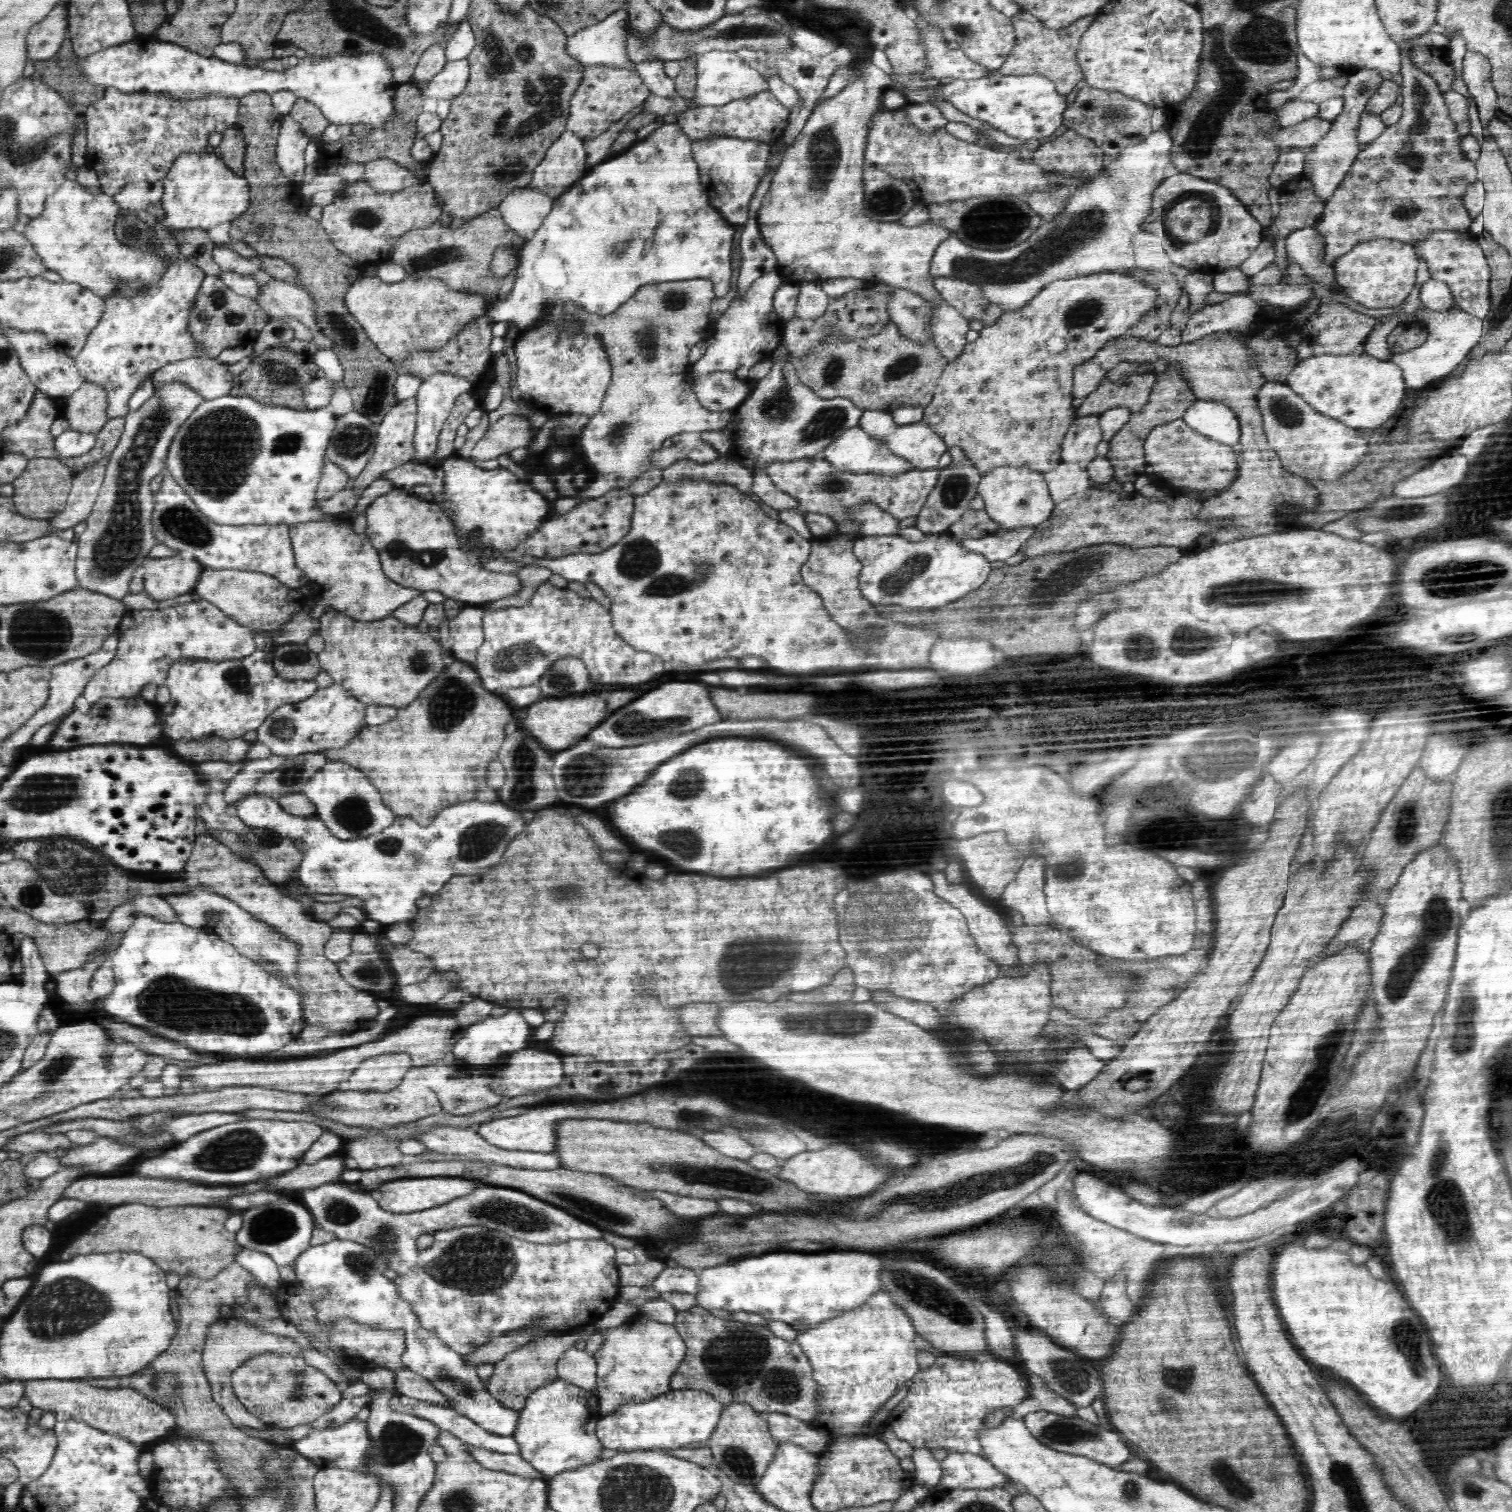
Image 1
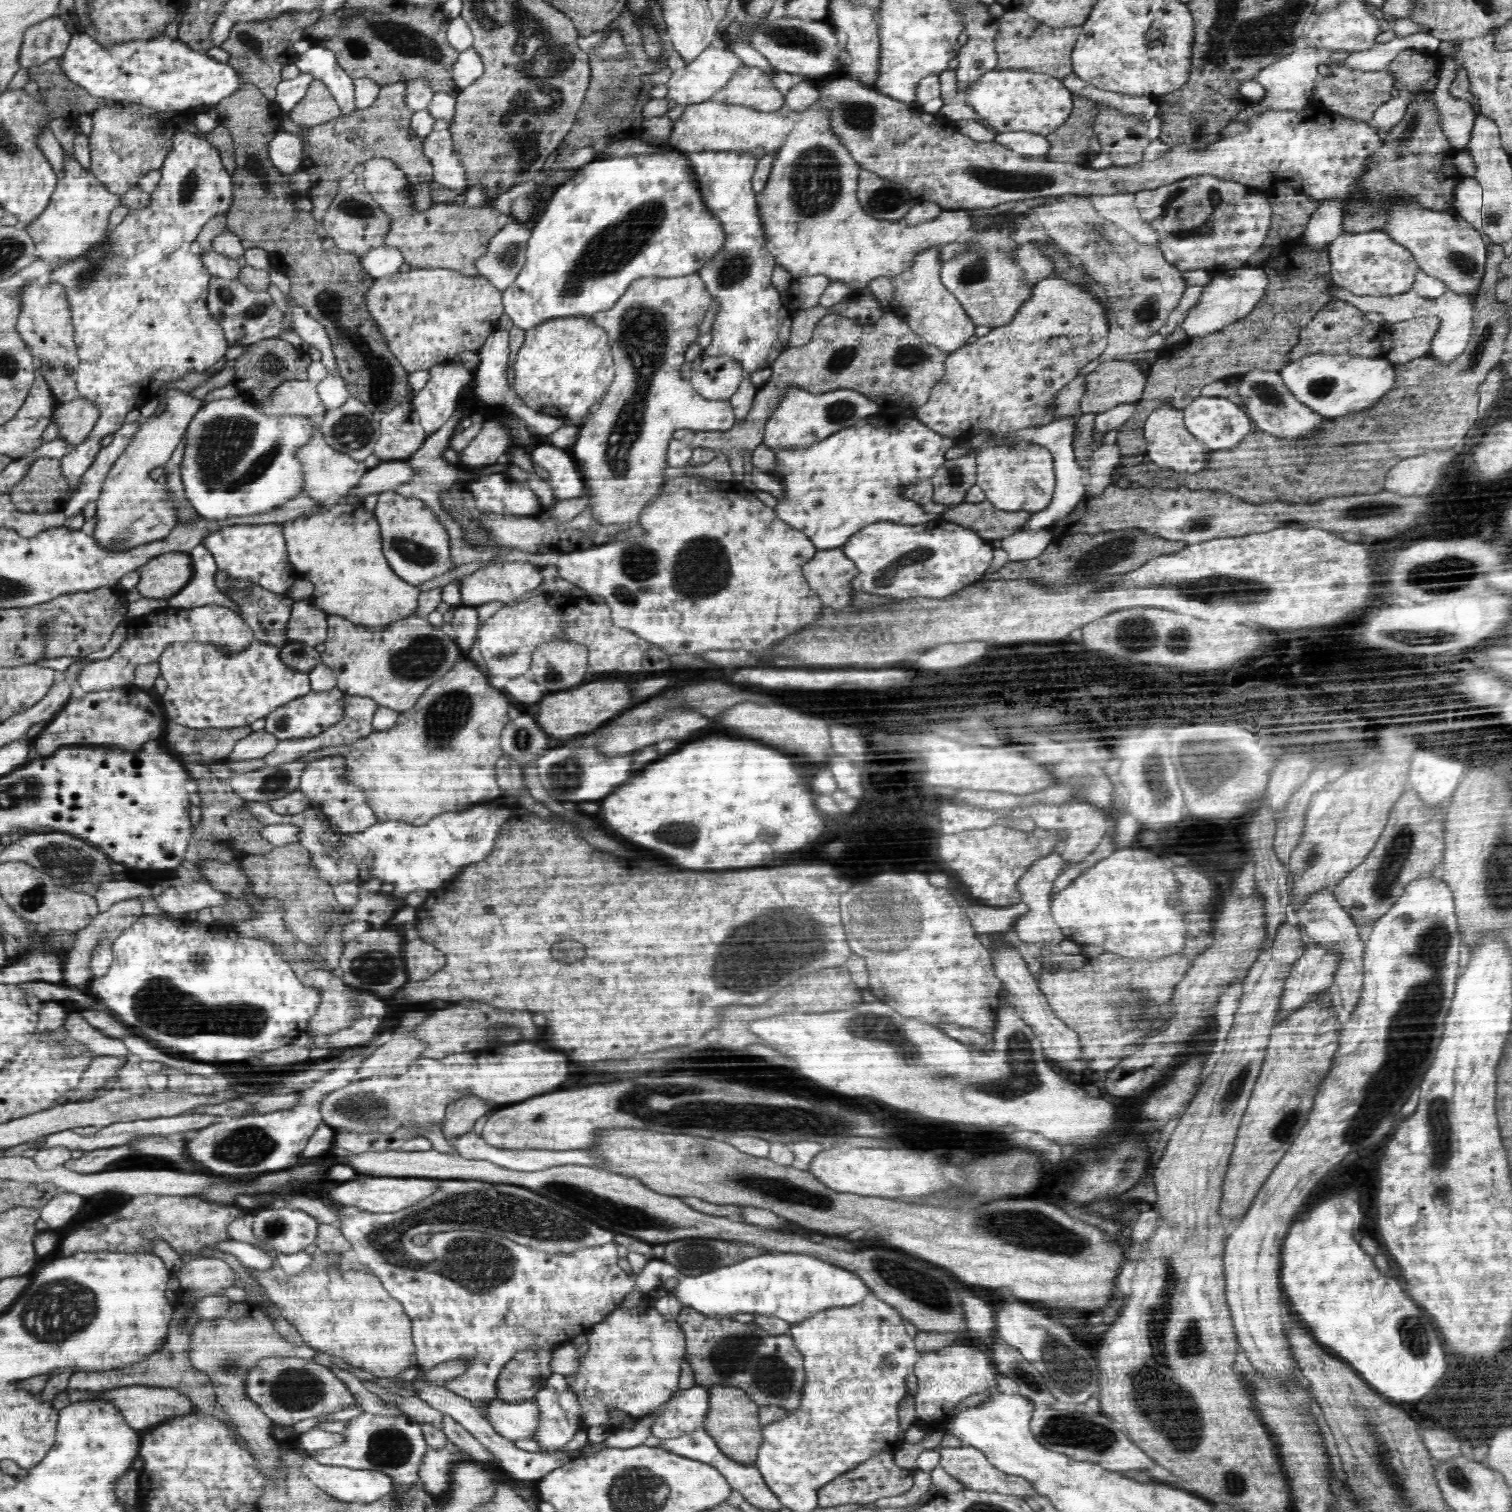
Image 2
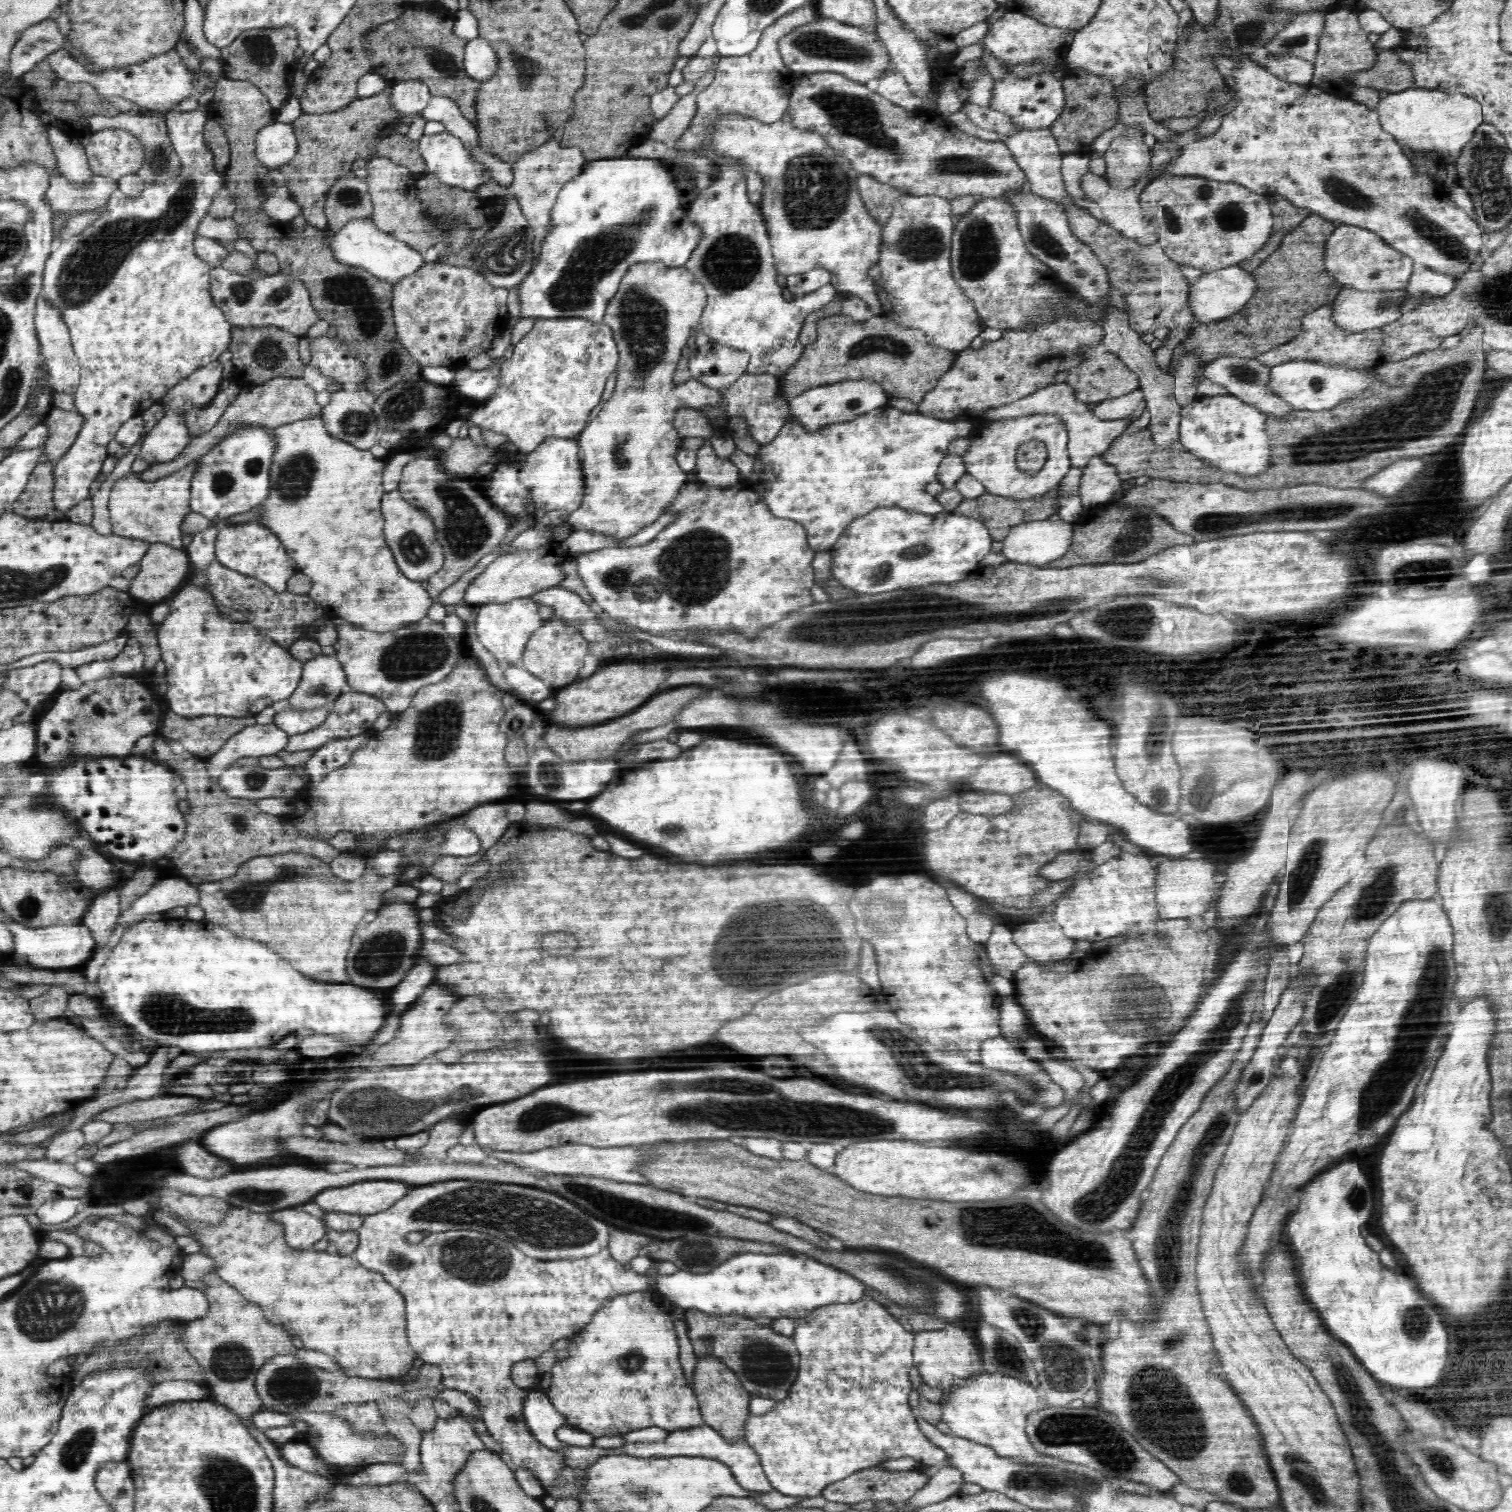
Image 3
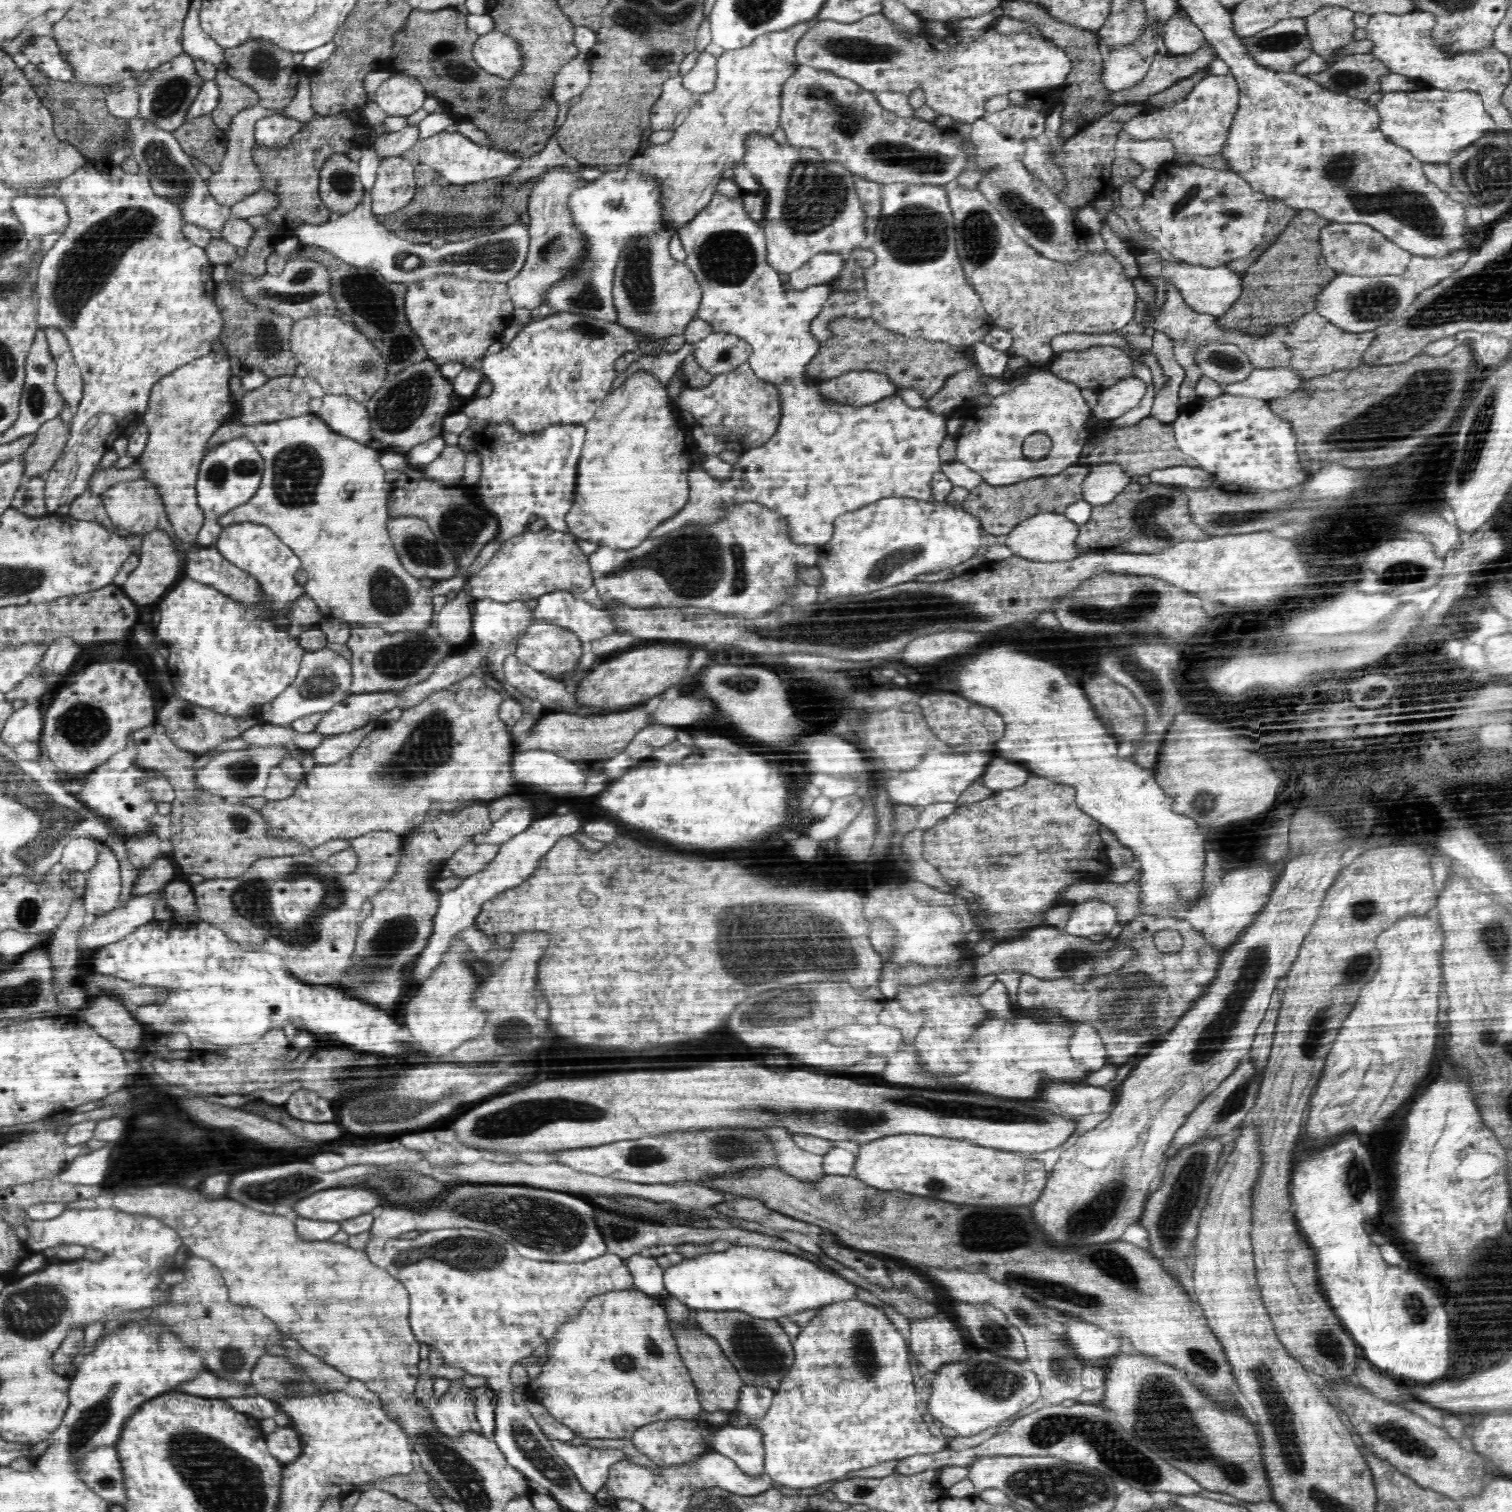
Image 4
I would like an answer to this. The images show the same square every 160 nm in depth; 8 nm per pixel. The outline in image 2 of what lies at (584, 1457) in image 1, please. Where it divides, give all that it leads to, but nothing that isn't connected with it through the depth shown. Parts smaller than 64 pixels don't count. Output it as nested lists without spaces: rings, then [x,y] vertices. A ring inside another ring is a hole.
[[[553,1373],[545,1380],[545,1385],[539,1388],[534,1398],[540,1406],[540,1430],[536,1432],[534,1440],[541,1446],[541,1450],[547,1454],[554,1454],[558,1450],[562,1450],[574,1438],[574,1432],[578,1432],[580,1426],[589,1428],[583,1424],[580,1418],[580,1408],[577,1406],[577,1398],[573,1396],[572,1392],[569,1392],[565,1380],[566,1378],[563,1375]]]

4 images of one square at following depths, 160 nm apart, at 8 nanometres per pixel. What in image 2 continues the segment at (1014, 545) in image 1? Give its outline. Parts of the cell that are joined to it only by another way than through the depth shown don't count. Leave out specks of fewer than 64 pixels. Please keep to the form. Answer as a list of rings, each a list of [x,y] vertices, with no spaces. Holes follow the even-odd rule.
[[[1059,418],[1050,424],[1044,424],[1044,426],[1030,426],[1030,428],[1024,428],[1024,430],[1018,430],[1018,432],[1010,432],[994,442],[988,442],[987,440],[982,444],[981,448],[984,447],[994,447],[1001,446],[1000,442],[1011,443],[1014,438],[1019,439],[1024,442],[1034,442],[1040,443],[1044,447],[1050,449],[1051,454],[1054,455],[1055,463],[1055,490],[1050,500],[1050,504],[1040,510],[1040,512],[1035,512],[1032,514],[1030,520],[1026,524],[1022,525],[1018,530],[1023,530],[1024,532],[1038,532],[1042,528],[1049,527],[1052,523],[1055,523],[1057,520],[1064,518],[1067,514],[1070,514],[1072,510],[1075,509],[1076,504],[1080,502],[1080,499],[1086,494],[1085,487],[1081,483],[1081,474],[1083,469],[1076,462],[1073,449],[1073,420],[1069,418]]]

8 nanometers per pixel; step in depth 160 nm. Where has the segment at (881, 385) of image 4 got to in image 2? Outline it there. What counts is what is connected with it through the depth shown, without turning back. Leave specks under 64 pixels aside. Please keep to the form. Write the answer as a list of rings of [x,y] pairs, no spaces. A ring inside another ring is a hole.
[[[838,387],[822,394],[812,394],[798,388],[790,388],[788,394],[777,402],[776,412],[764,425],[761,444],[773,449],[778,447],[808,447],[820,442],[844,427],[854,426],[860,419],[881,411],[882,405],[862,391],[850,387]]]

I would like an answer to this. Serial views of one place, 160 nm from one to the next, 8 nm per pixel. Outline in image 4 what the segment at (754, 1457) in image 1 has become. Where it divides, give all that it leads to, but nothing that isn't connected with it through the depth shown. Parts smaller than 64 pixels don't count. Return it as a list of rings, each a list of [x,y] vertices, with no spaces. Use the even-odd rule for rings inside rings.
[[[670,1321],[669,1328],[681,1359],[695,1384],[701,1408],[706,1412],[735,1412],[737,1395],[745,1384],[740,1379],[735,1366],[724,1356],[719,1342],[716,1342],[716,1339],[708,1335],[706,1331],[702,1331],[698,1323],[689,1321],[688,1324],[675,1324]]]

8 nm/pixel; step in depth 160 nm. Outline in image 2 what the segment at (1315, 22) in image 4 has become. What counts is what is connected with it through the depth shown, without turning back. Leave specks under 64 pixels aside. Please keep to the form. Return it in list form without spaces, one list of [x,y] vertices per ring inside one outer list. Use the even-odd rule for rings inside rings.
[[[1332,68],[1332,76],[1322,82],[1324,86],[1313,88],[1313,98],[1324,106],[1342,115],[1352,115],[1366,121],[1372,120],[1376,109],[1392,98],[1393,78],[1387,69],[1365,72],[1360,70],[1344,70]]]

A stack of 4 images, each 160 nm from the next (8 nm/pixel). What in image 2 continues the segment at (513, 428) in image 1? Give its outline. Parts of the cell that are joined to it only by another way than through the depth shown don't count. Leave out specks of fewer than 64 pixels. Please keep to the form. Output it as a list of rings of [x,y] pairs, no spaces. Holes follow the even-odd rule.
[[[484,421],[480,432],[459,452],[458,466],[467,469],[496,463],[496,460],[514,446],[504,426],[496,421]]]

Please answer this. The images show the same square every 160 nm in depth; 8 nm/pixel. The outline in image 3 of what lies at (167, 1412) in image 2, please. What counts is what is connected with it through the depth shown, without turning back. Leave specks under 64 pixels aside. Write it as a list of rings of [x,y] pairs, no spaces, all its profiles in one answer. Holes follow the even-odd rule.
[[[161,1381],[151,1390],[146,1400],[148,1406],[160,1406],[161,1403],[186,1402],[188,1400],[211,1399],[208,1385],[192,1381]]]

